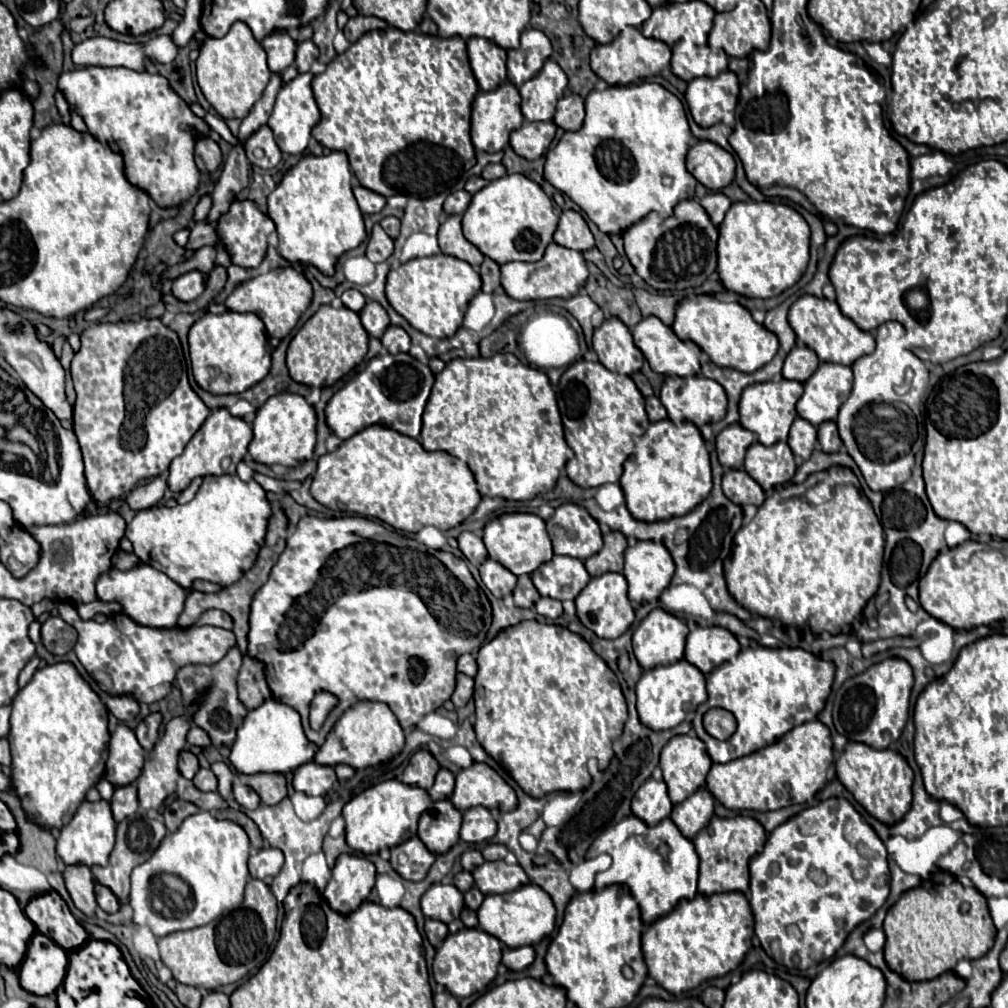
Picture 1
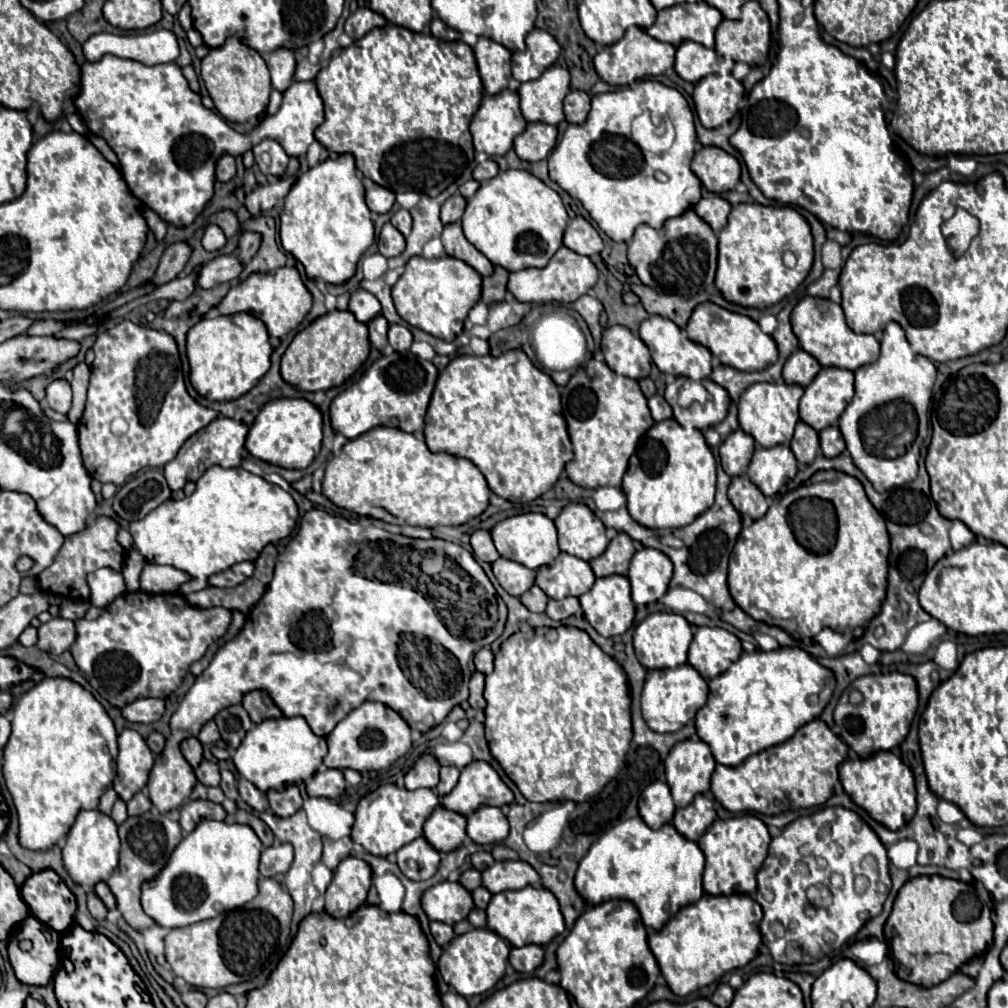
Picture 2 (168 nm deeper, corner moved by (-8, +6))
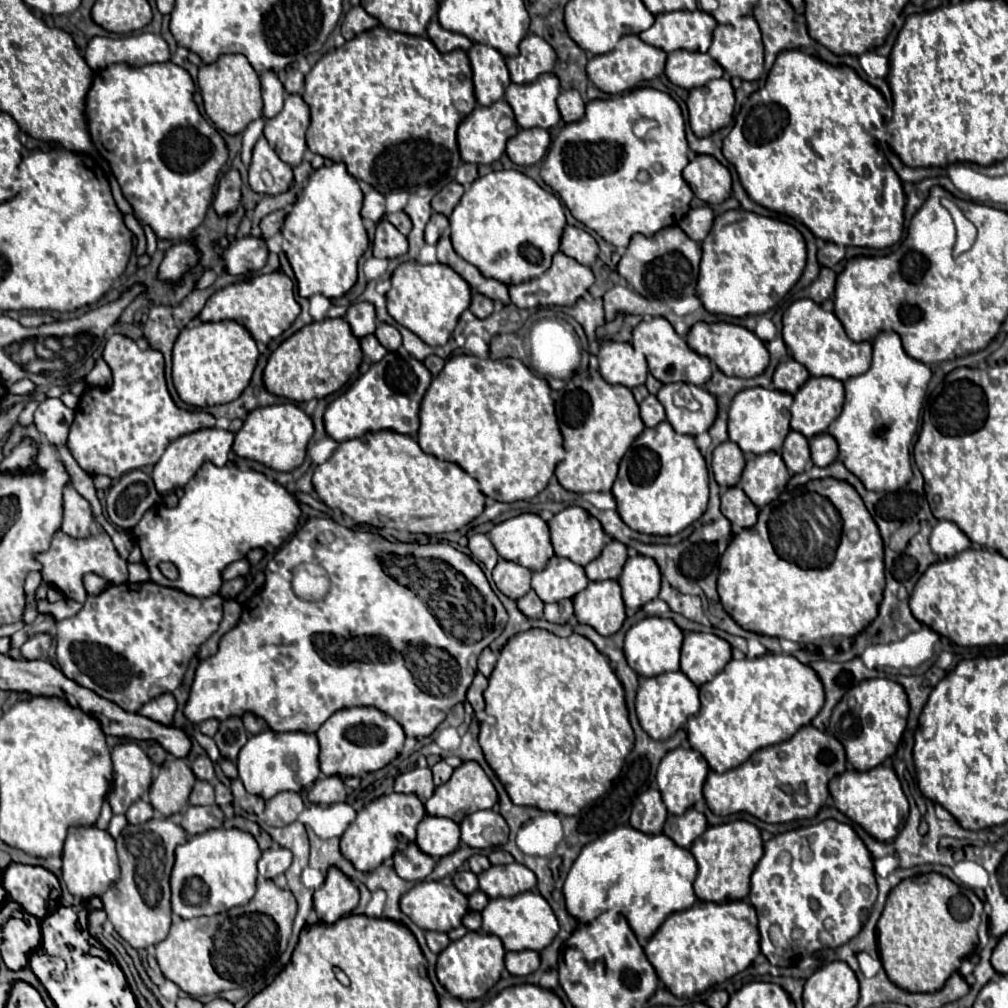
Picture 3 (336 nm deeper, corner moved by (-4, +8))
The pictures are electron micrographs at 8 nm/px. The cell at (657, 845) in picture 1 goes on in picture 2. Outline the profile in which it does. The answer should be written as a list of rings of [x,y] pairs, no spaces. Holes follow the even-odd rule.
[[[640,818],[624,820],[600,836],[580,860],[574,876],[576,892],[588,906],[608,900],[628,900],[640,912],[646,928],[658,930],[680,908],[698,902],[702,892],[704,854],[696,842],[686,840],[672,824],[660,830],[648,828]]]

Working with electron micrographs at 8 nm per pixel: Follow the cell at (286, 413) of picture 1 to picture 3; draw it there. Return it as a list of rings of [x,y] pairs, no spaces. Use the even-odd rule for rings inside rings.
[[[274,404],[256,408],[244,420],[244,426],[234,438],[232,450],[248,460],[256,460],[272,470],[290,472],[306,458],[306,446],[314,434],[312,418],[298,404]]]

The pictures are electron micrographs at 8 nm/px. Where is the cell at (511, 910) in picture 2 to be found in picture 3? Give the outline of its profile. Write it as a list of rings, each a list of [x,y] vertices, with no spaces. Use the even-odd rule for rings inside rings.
[[[528,890],[516,894],[512,898],[492,898],[488,906],[482,910],[482,932],[496,934],[506,950],[536,950],[540,952],[546,948],[554,936],[558,934],[558,920],[550,908],[550,904],[542,898],[540,892]]]

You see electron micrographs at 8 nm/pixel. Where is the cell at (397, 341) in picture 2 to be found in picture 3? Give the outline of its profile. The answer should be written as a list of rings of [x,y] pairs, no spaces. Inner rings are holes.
[[[380,324],[374,334],[376,334],[376,338],[382,342],[382,346],[386,350],[398,350],[402,346],[402,336],[400,336],[398,328],[394,328],[390,324]]]

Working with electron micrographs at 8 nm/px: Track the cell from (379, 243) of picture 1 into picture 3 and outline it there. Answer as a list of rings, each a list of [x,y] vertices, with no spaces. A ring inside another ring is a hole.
[[[382,218],[382,222],[378,224],[372,246],[374,246],[376,258],[396,258],[396,256],[406,254],[408,250],[406,236],[400,234],[386,218]]]

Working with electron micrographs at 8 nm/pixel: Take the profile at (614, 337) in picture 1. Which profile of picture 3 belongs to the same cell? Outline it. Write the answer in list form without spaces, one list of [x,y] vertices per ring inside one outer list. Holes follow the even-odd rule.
[[[604,340],[600,344],[598,362],[600,374],[608,384],[624,384],[628,388],[634,388],[646,382],[646,358],[638,354],[628,342]]]

